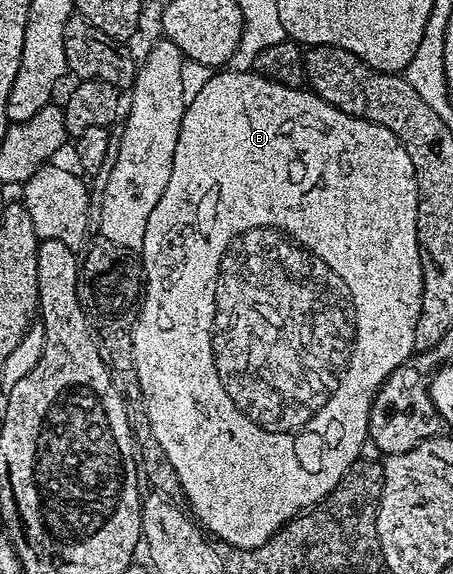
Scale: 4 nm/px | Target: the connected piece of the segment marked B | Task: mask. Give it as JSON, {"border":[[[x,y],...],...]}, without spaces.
{"border":[[[251,69],[246,71],[220,70],[218,73],[212,74],[211,79],[205,83],[205,89],[196,91],[190,96],[180,125],[180,135],[177,139],[174,167],[171,170],[169,185],[165,185],[165,193],[161,193],[161,201],[157,201],[157,209],[153,209],[153,213],[149,213],[149,225],[145,225],[145,241],[141,252],[141,262],[145,272],[145,294],[143,308],[139,311],[139,320],[136,321],[131,336],[133,337],[135,368],[143,390],[143,400],[147,406],[151,431],[157,437],[161,449],[165,449],[165,453],[169,457],[169,465],[173,465],[173,469],[177,473],[182,494],[184,496],[187,494],[188,504],[186,503],[186,506],[189,508],[190,514],[194,516],[200,528],[208,536],[216,535],[221,542],[227,543],[228,548],[253,549],[265,545],[289,520],[321,502],[342,481],[356,459],[364,454],[363,443],[365,447],[369,439],[367,426],[375,394],[397,368],[402,367],[412,358],[415,351],[417,317],[423,308],[423,253],[419,249],[419,238],[417,237],[418,212],[419,186],[415,180],[413,161],[409,157],[406,145],[387,127],[382,127],[381,124],[368,119],[358,119],[349,113],[341,113],[341,109],[329,105],[310,89],[286,87]]]}

